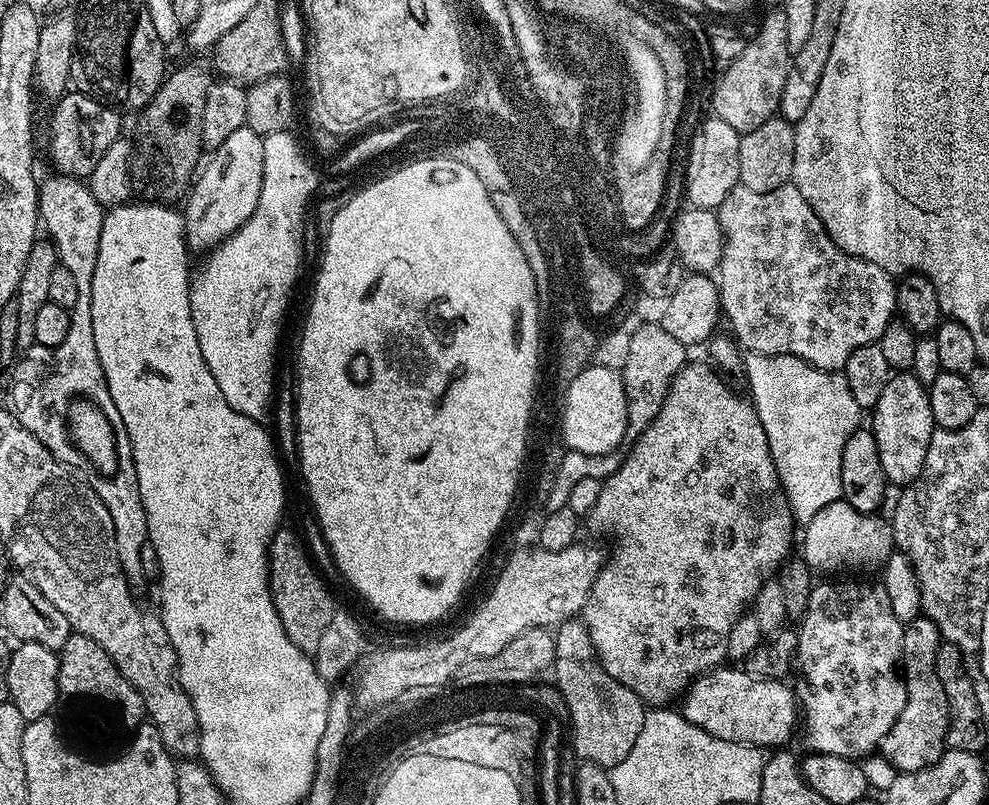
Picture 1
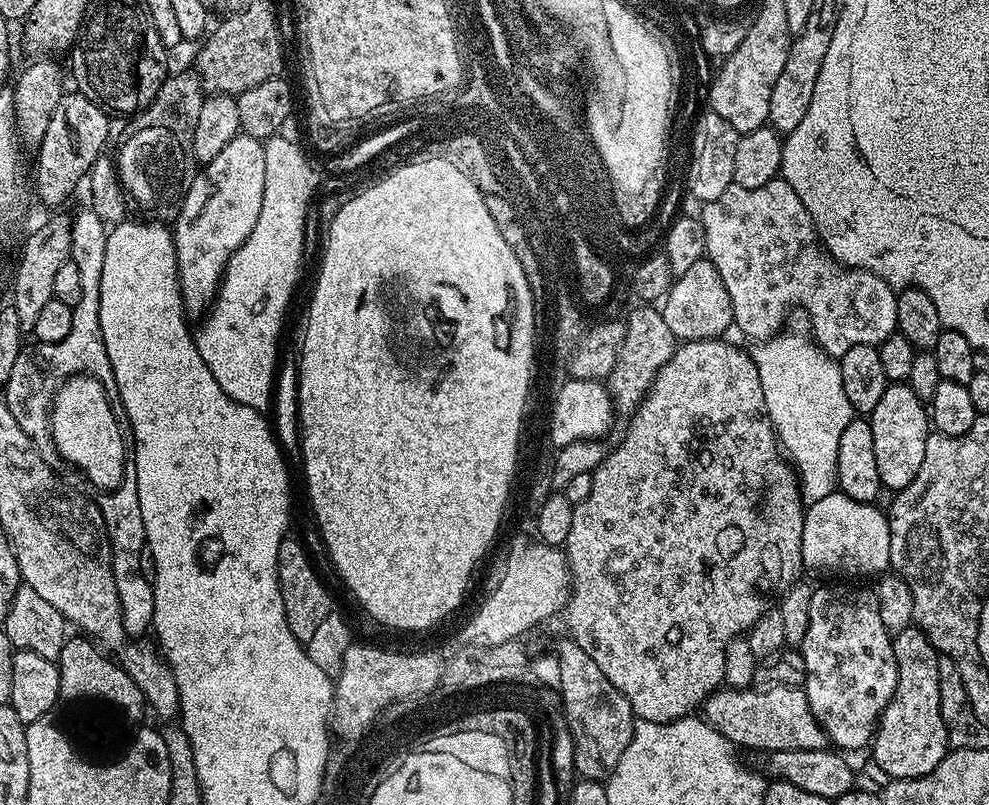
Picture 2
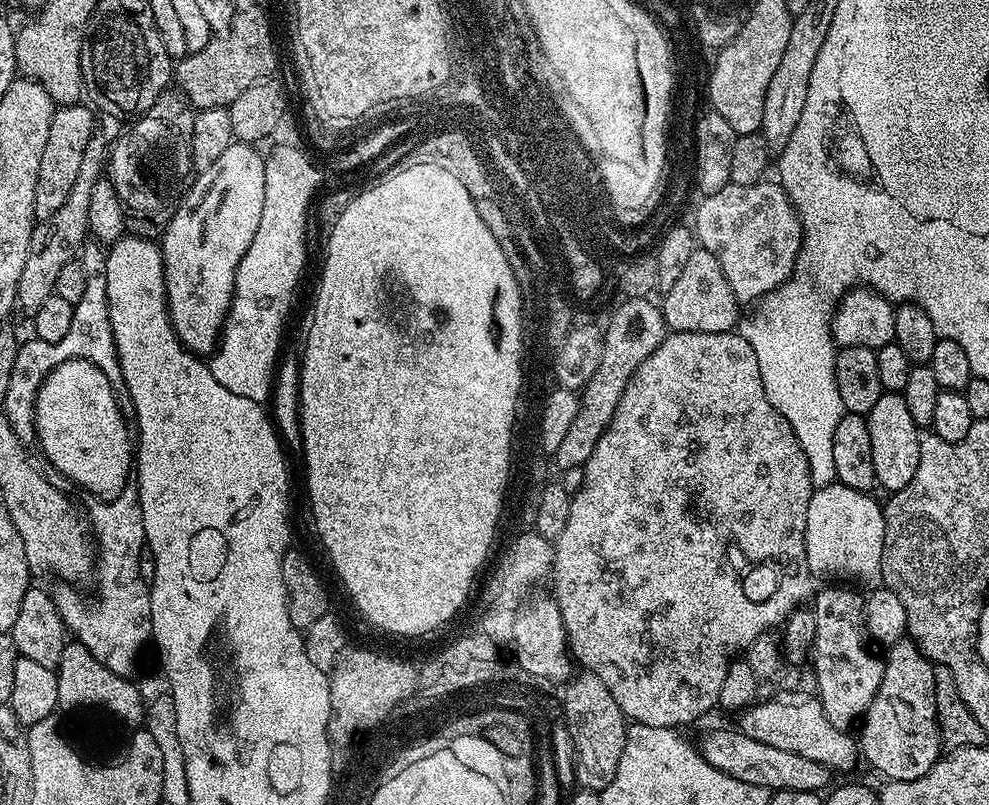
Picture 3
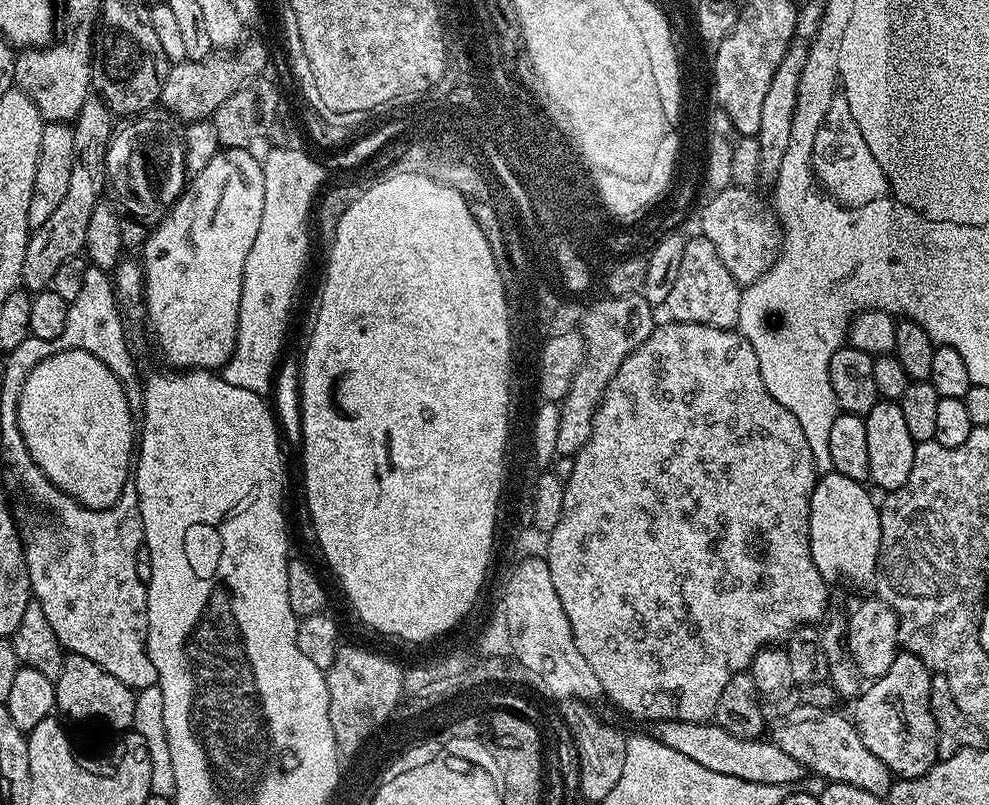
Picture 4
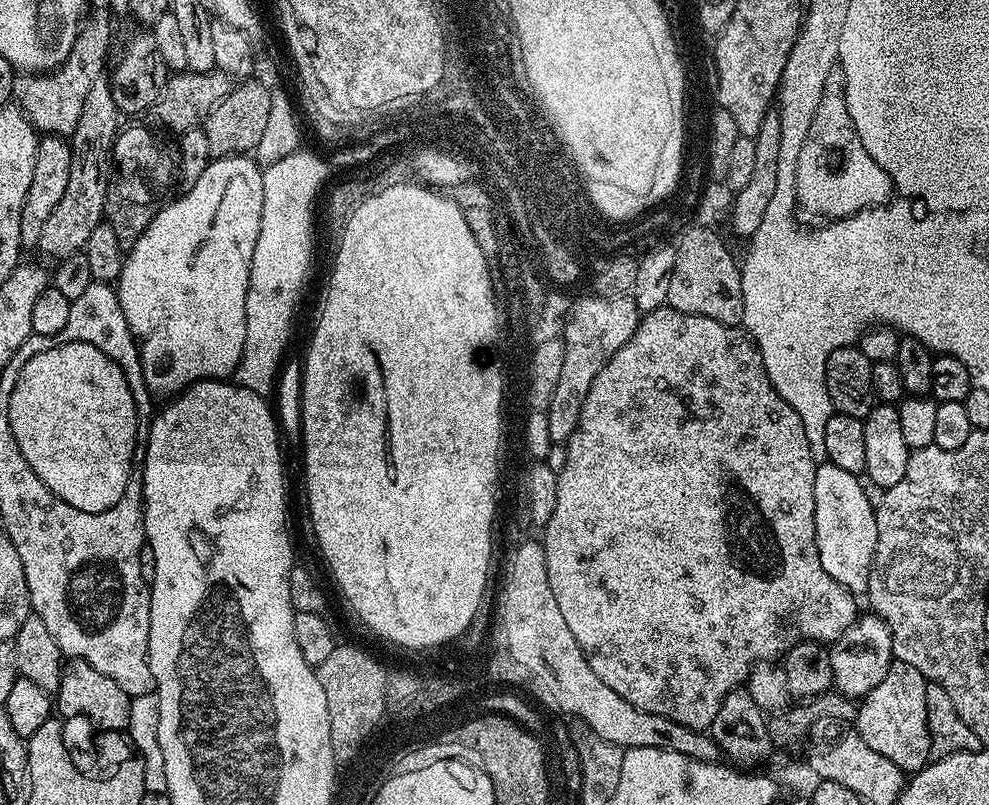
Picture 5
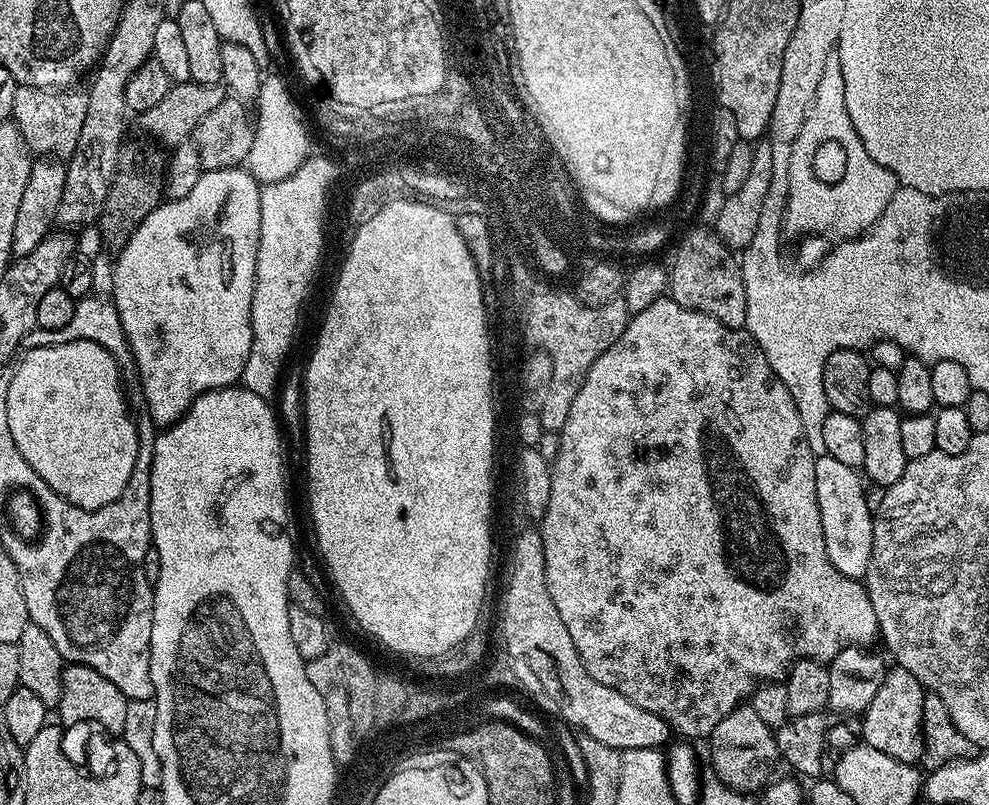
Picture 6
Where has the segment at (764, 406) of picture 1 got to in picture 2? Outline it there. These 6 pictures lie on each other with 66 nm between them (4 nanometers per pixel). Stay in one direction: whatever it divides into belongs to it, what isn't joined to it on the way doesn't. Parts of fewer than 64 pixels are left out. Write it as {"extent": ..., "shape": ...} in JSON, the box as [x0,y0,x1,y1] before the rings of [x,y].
{"extent":[752,331,854,502],"shape":[[[781,331],[772,339],[757,343],[752,352],[752,360],[758,366],[758,378],[762,382],[764,411],[770,418],[785,457],[796,470],[801,497],[811,502],[837,491],[838,438],[842,438],[842,430],[846,430],[848,423],[854,419],[854,413],[852,407],[844,403],[837,361],[826,355],[807,331],[788,331]]]}

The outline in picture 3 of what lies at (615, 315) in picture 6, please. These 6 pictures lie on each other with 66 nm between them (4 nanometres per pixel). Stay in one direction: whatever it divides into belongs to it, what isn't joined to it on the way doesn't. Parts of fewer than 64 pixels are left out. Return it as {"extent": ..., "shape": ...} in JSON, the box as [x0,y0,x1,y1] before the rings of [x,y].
{"extent":[554,296,666,470],"shape":[[[634,296],[631,300],[626,301],[626,308],[620,310],[619,315],[612,324],[611,331],[608,333],[607,356],[604,356],[604,368],[601,368],[599,375],[592,379],[590,386],[582,389],[582,395],[579,397],[579,408],[577,416],[570,426],[570,430],[563,436],[562,442],[559,443],[558,450],[554,457],[555,467],[563,470],[570,467],[584,465],[594,454],[594,446],[598,438],[604,433],[612,421],[614,410],[626,390],[632,375],[654,354],[654,350],[660,348],[666,335],[666,325],[664,314],[659,303],[655,304],[655,299]]]}

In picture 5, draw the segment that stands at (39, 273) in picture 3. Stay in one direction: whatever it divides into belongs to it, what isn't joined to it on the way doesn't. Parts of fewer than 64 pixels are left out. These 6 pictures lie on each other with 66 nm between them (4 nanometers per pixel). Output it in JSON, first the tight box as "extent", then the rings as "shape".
{"extent":[38,78,122,262],"shape":[[[104,78],[96,80],[86,94],[86,102],[82,105],[82,118],[78,118],[78,126],[70,137],[72,153],[66,191],[62,193],[62,202],[54,206],[54,214],[50,214],[46,227],[42,229],[42,238],[38,245],[39,251],[53,256],[53,261],[59,262],[64,257],[81,251],[94,228],[105,219],[104,203],[114,171],[112,147],[116,145],[116,137],[122,128],[120,120],[122,114],[114,102],[111,83]]]}

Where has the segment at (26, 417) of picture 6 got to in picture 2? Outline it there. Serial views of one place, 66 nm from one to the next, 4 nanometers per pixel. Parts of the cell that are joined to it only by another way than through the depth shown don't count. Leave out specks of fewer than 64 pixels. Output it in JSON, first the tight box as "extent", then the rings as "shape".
{"extent":[49,376,128,492],"shape":[[[72,376],[56,392],[49,417],[55,451],[72,465],[80,468],[85,476],[102,492],[118,487],[128,472],[128,444],[118,424],[104,385],[92,376]]]}

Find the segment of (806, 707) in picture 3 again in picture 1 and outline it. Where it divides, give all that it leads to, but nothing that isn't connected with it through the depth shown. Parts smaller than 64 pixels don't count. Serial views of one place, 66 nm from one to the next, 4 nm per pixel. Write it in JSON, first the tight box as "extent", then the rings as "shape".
{"extent":[682,666,798,750],"shape":[[[717,666],[703,676],[696,677],[683,693],[682,714],[694,726],[722,738],[726,742],[748,744],[759,750],[776,750],[798,732],[798,697],[784,680],[767,680],[764,676],[752,676],[740,666]]]}

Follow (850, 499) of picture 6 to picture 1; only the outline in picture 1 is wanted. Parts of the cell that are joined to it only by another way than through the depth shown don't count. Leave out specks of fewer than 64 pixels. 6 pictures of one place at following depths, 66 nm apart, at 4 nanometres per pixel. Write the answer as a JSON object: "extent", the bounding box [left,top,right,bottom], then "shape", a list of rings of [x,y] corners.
{"extent":[802,498,894,573],"shape":[[[843,498],[830,502],[803,525],[804,552],[802,559],[813,573],[840,572],[843,568],[882,566],[894,551],[892,525],[883,515],[854,510]]]}

